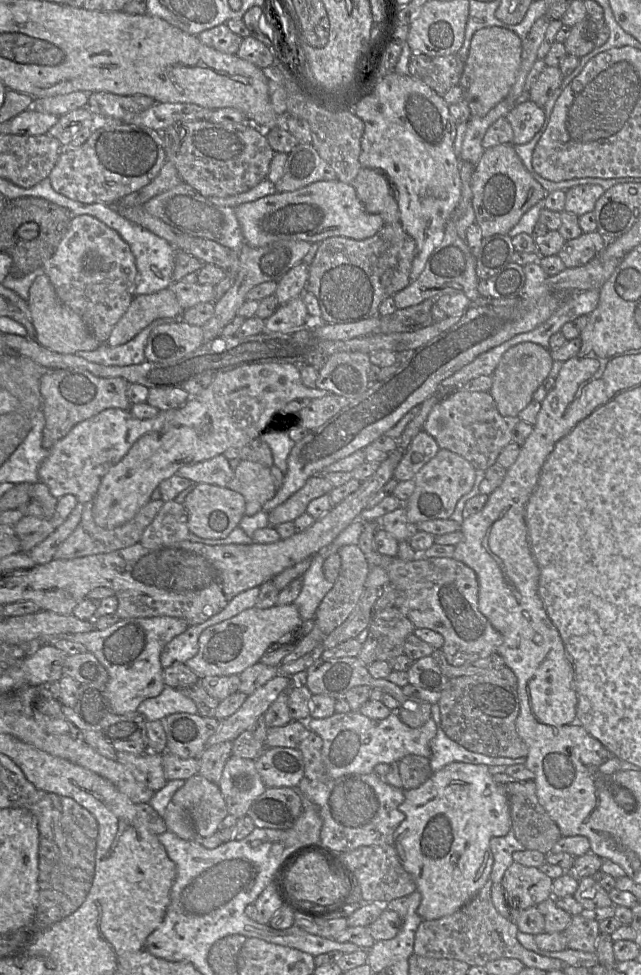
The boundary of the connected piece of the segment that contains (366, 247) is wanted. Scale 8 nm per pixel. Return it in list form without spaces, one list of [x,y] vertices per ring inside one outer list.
[[[384,223],[374,236],[364,240],[327,238],[318,244],[308,267],[306,291],[317,298],[326,323],[353,323],[380,316],[382,301],[410,284],[415,250],[414,239],[400,223]]]

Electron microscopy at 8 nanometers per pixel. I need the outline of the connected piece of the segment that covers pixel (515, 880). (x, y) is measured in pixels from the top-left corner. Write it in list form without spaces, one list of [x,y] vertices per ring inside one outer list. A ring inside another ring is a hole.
[[[513,862],[501,880],[508,906],[525,910],[552,897],[553,879],[538,868]]]

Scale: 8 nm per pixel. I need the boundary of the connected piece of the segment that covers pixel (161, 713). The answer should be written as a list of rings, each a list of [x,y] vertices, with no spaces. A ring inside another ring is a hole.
[[[166,685],[160,695],[144,700],[138,711],[148,721],[162,721],[175,713],[198,714],[197,706],[190,698]]]

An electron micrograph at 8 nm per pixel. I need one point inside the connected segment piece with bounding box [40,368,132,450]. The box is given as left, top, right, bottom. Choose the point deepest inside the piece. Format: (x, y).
(69, 396)

